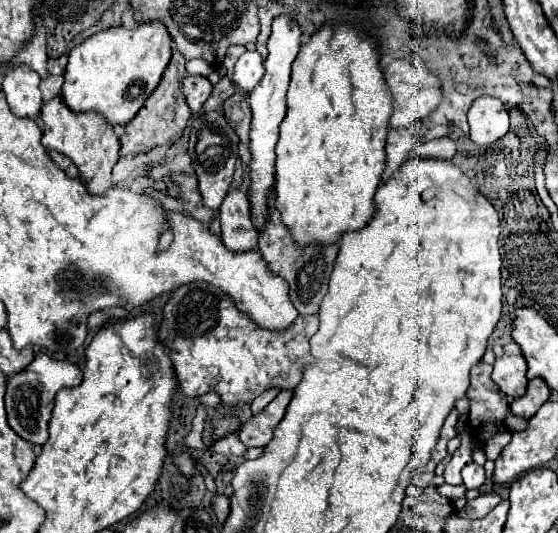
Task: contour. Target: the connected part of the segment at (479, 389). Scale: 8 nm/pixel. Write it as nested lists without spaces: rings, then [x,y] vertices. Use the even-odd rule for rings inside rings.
[[[476,364],[470,376],[470,388],[466,392],[470,400],[468,426],[476,444],[484,450],[486,442],[500,432],[508,432],[506,418],[510,414],[510,402],[502,394],[496,382],[490,378],[490,364]]]

